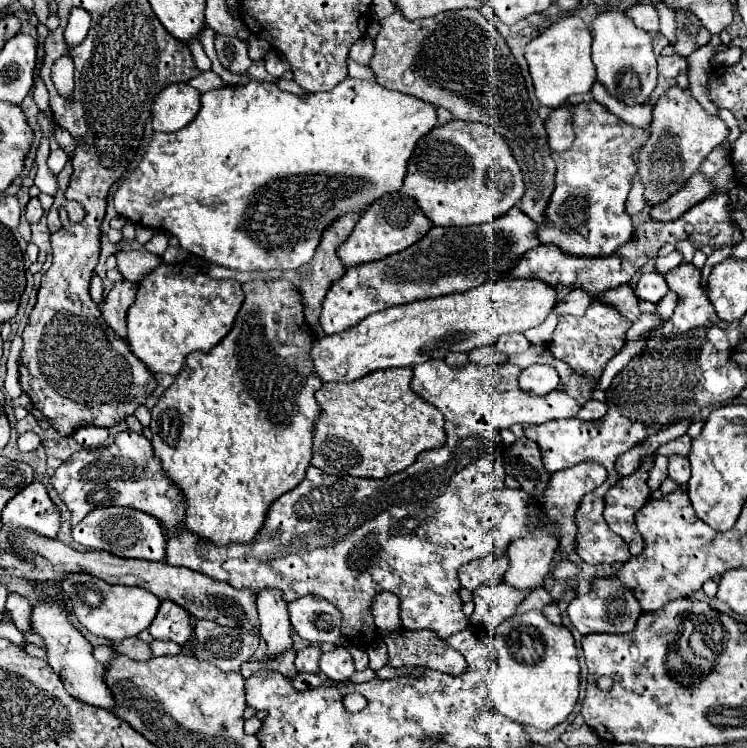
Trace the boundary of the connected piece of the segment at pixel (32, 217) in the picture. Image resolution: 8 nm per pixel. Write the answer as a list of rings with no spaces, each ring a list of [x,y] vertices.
[[[30,198],[28,206],[26,206],[26,220],[28,220],[30,224],[36,224],[36,222],[40,222],[40,218],[42,218],[44,214],[46,214],[46,212],[42,210],[40,200],[38,200],[38,198]]]

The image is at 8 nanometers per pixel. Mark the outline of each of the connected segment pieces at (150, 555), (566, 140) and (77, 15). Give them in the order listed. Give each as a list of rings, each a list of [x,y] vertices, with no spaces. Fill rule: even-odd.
[[[120,506],[96,508],[92,514],[88,514],[82,522],[78,522],[72,528],[72,538],[90,550],[106,550],[120,558],[140,558],[156,562],[164,560],[166,554],[166,534],[160,522],[154,516],[148,516],[132,508],[120,508]]]
[[[556,108],[546,118],[546,132],[548,132],[548,144],[554,152],[564,152],[574,142],[572,132],[572,112],[568,108]]]
[[[72,8],[64,37],[68,45],[80,44],[91,26],[91,16],[84,8]]]

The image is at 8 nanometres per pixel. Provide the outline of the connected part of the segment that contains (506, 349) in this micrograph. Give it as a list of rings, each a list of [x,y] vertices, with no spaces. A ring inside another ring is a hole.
[[[508,334],[508,336],[502,336],[496,344],[496,350],[510,356],[510,354],[516,354],[516,352],[524,352],[528,350],[532,344],[528,342],[528,338],[524,334]]]

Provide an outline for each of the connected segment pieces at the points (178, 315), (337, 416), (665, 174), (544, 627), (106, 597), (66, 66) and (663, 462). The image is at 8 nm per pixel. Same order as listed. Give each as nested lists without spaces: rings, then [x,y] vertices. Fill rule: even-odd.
[[[176,262],[176,264],[160,264],[152,270],[140,284],[136,292],[136,302],[128,310],[128,342],[136,358],[140,358],[150,372],[164,372],[176,376],[186,362],[186,356],[194,350],[208,352],[212,350],[232,328],[234,318],[242,306],[244,292],[240,282],[236,280],[214,280],[196,268]]]
[[[386,368],[366,374],[348,384],[326,382],[316,392],[316,400],[322,408],[322,416],[314,430],[314,456],[312,466],[336,476],[358,476],[358,478],[386,478],[408,468],[416,456],[424,450],[442,448],[446,442],[444,416],[430,402],[422,400],[412,388],[412,368]]]
[[[678,86],[670,88],[656,102],[652,116],[652,136],[638,154],[638,174],[644,184],[646,202],[650,206],[656,206],[668,200],[680,188],[684,188],[688,178],[698,172],[700,164],[706,160],[712,148],[716,148],[728,136],[728,126],[722,118],[706,114],[696,98],[690,94],[690,90],[682,90]]]
[[[530,610],[506,618],[494,632],[498,670],[492,678],[490,700],[508,718],[522,726],[550,730],[562,724],[578,702],[580,664],[572,632],[552,624],[542,610]]]
[[[70,574],[62,582],[62,588],[72,602],[72,612],[78,616],[80,624],[86,626],[88,632],[92,632],[94,636],[108,638],[112,642],[138,636],[142,630],[146,630],[152,624],[160,608],[160,600],[156,600],[156,596],[152,596],[152,592],[144,588],[110,586],[104,580],[96,580],[88,574]]]
[[[68,56],[56,60],[56,64],[52,66],[52,82],[54,82],[58,94],[64,96],[66,100],[72,100],[72,94],[74,94],[72,74],[74,74],[74,64]]]
[[[659,455],[656,460],[654,460],[650,472],[648,472],[648,486],[650,486],[650,490],[658,490],[660,484],[668,478],[668,470],[666,470],[666,468],[668,468],[668,458]]]

